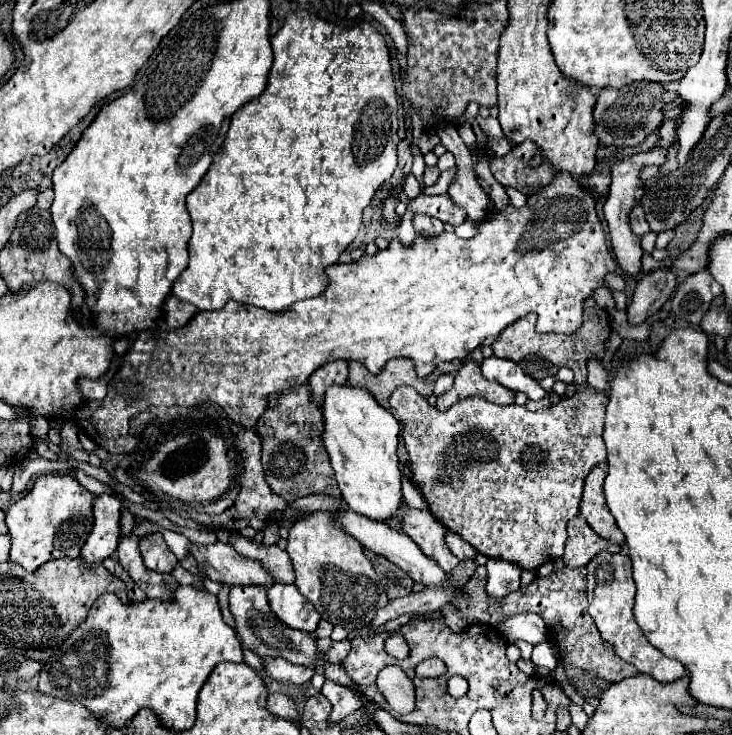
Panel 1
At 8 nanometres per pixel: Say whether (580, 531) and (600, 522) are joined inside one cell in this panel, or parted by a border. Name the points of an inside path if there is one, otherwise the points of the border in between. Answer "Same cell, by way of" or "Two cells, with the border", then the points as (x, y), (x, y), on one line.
Two cells, with the border (580, 514), (580, 516), (587, 520), (587, 523), (589, 523), (591, 529), (597, 535), (624, 547)

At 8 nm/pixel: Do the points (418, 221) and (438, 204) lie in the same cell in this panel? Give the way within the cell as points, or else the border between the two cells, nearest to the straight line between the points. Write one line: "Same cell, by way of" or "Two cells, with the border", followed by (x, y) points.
Two cells, with the border (415, 214), (425, 214), (430, 215), (431, 217), (436, 217), (438, 220), (443, 221), (444, 224)

